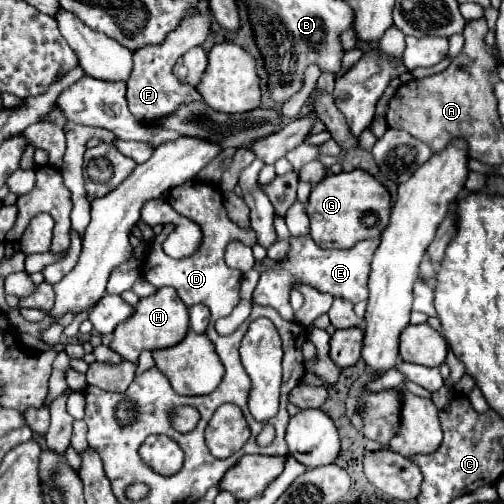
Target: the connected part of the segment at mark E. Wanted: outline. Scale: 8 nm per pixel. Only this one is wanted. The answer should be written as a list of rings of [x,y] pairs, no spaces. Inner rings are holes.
[[[300,236],[300,238],[290,238],[290,256],[280,262],[278,266],[266,270],[260,274],[258,286],[254,288],[254,302],[260,306],[270,306],[280,312],[284,320],[294,318],[290,312],[290,288],[296,280],[306,282],[308,286],[328,292],[332,296],[342,296],[350,300],[352,304],[360,300],[368,300],[368,274],[370,274],[370,262],[374,256],[374,250],[378,248],[380,240],[362,240],[350,250],[324,250],[314,244],[310,236]]]

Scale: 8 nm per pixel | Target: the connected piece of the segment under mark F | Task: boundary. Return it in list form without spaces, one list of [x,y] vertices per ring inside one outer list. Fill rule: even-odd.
[[[212,12],[194,14],[194,16],[186,18],[186,20],[182,20],[182,24],[174,32],[170,32],[166,36],[164,44],[160,44],[160,46],[146,46],[146,48],[134,52],[134,70],[132,70],[132,76],[130,76],[130,82],[128,82],[126,100],[128,100],[130,112],[142,124],[152,124],[158,118],[174,114],[180,104],[202,100],[202,96],[198,94],[196,88],[190,88],[188,84],[180,84],[176,80],[176,76],[172,74],[172,66],[176,64],[176,60],[186,50],[204,44],[204,40],[208,38],[208,32],[210,32],[210,24],[212,24]]]

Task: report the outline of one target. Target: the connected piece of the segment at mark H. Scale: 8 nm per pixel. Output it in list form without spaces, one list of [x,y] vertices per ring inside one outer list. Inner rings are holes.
[[[162,288],[154,296],[142,298],[140,304],[136,306],[134,316],[130,316],[130,320],[126,320],[124,324],[120,324],[114,330],[110,348],[114,352],[118,352],[124,360],[130,360],[130,362],[136,364],[142,350],[150,350],[152,352],[152,350],[170,348],[170,346],[182,342],[188,330],[190,330],[188,308],[180,300],[180,296],[174,292],[174,288]]]

